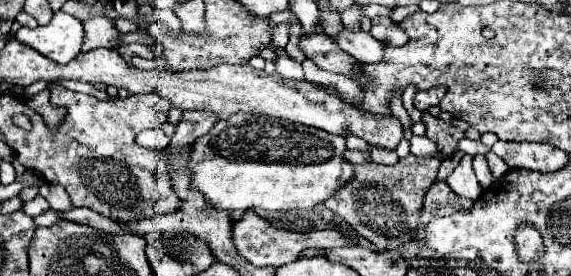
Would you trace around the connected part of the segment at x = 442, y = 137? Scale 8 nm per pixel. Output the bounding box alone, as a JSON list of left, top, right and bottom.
[423,112,465,154]

